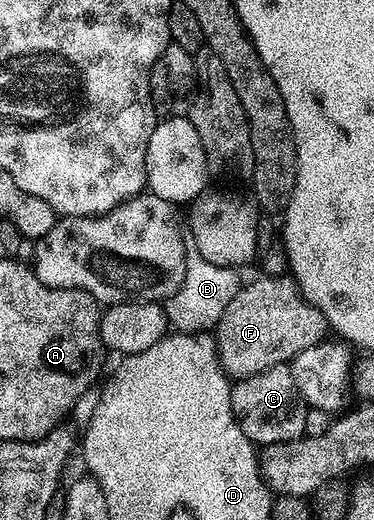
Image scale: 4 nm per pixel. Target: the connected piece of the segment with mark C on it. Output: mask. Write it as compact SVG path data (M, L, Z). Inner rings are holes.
M288 365L271 367L248 379L239 380L232 388L232 408L242 433L246 433L248 440L257 445L285 443L301 438L310 414L292 376L292 368Z

